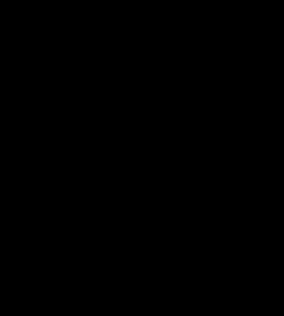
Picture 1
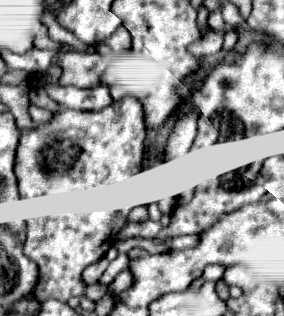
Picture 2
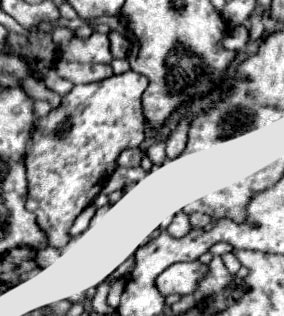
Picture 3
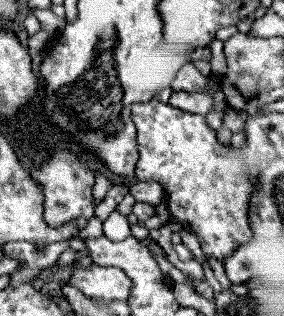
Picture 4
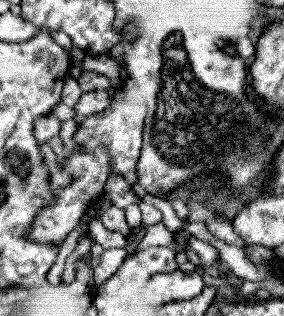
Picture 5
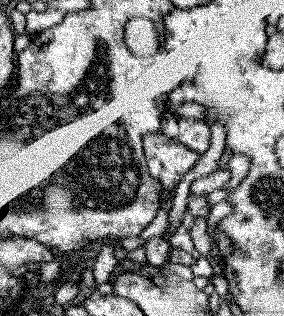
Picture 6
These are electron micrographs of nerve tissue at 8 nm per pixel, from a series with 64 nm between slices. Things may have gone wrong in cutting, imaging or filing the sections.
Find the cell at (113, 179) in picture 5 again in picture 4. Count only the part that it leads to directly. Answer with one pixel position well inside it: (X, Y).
(152, 191)

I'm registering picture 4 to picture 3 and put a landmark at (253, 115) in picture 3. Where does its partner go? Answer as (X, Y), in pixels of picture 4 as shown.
(31, 134)

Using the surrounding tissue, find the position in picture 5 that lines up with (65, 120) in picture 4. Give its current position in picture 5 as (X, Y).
(212, 128)

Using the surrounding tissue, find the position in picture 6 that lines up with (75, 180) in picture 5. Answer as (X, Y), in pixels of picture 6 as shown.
(214, 211)

